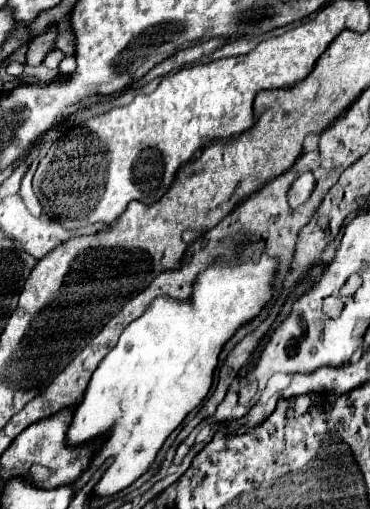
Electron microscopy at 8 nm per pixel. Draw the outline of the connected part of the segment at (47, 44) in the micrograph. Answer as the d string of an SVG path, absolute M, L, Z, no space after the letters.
M51 25L43 35L35 37L27 49L27 65L31 65L31 67L41 65L43 59L47 57L47 53L55 49L55 45L53 45L55 39L57 39L57 25Z

